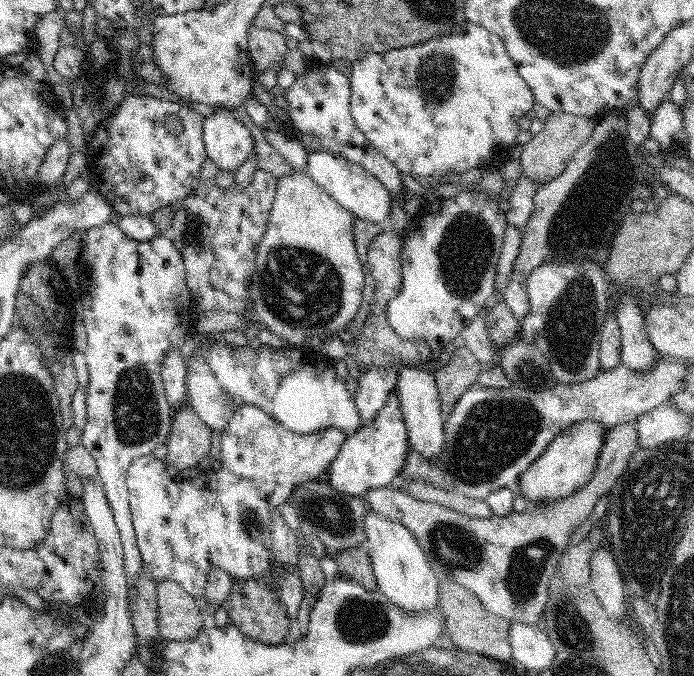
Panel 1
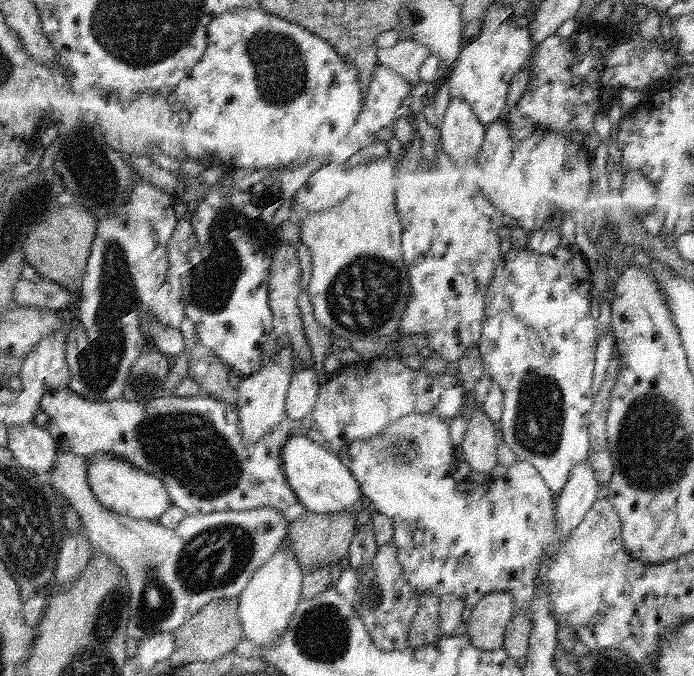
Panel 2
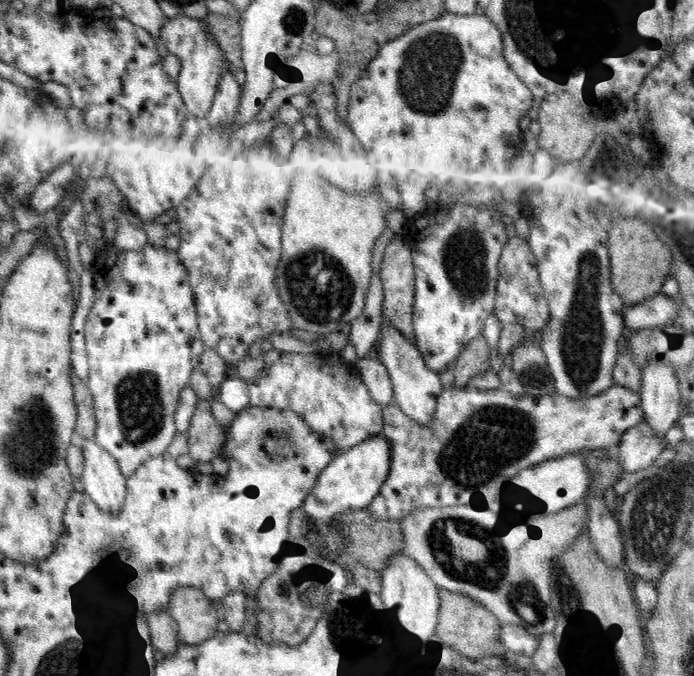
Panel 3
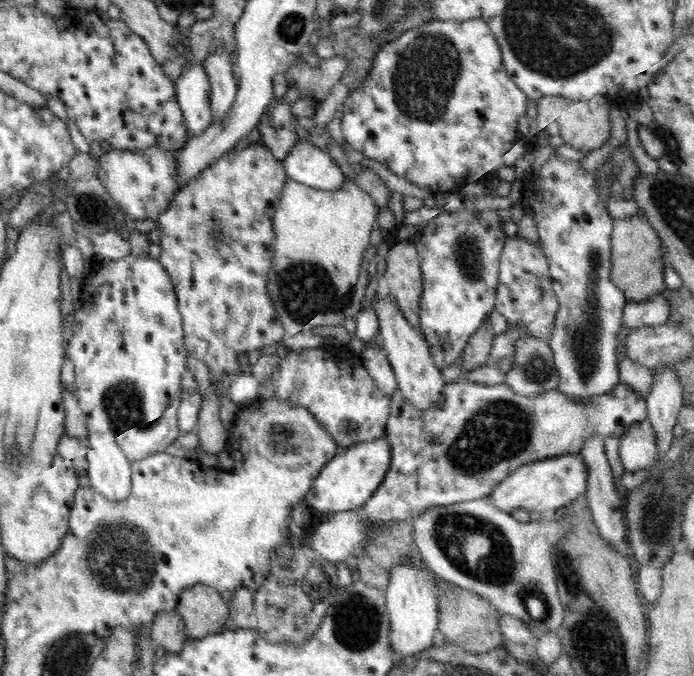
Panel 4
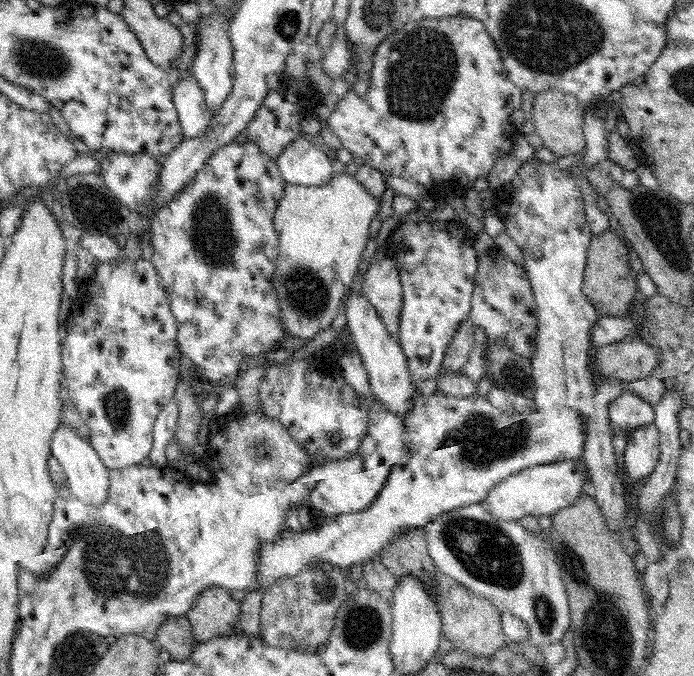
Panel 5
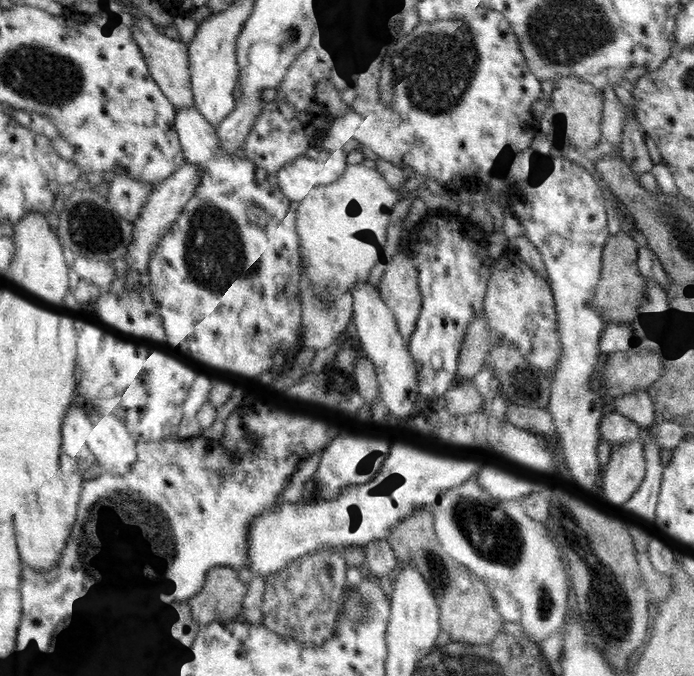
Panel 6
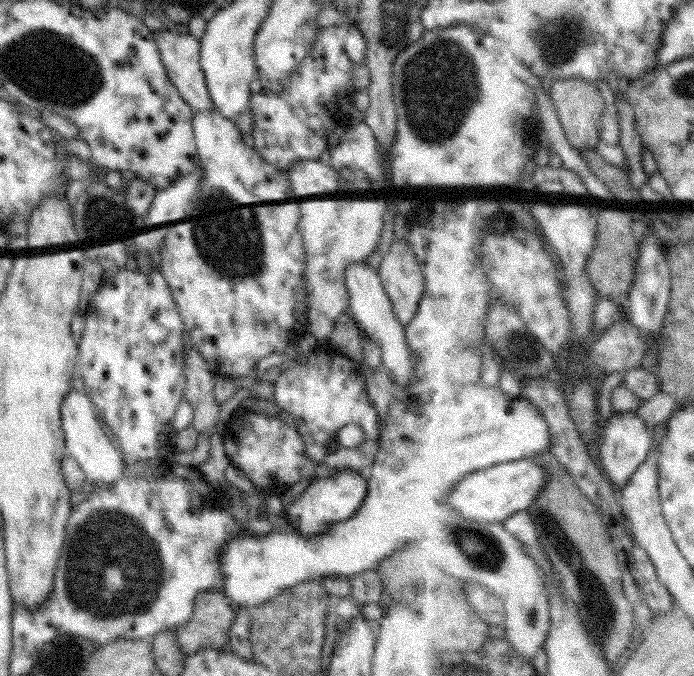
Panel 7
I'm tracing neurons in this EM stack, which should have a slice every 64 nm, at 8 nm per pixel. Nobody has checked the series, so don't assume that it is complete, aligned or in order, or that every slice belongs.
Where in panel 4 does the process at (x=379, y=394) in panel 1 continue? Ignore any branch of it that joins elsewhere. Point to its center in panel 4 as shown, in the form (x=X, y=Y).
(x=376, y=361)

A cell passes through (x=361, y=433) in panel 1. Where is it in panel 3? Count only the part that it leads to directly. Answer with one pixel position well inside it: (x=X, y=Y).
(x=351, y=482)

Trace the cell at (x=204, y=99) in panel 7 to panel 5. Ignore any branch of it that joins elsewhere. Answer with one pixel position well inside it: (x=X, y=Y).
(x=163, y=42)

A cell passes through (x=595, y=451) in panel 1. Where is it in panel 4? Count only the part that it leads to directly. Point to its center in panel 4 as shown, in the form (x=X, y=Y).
(x=554, y=483)

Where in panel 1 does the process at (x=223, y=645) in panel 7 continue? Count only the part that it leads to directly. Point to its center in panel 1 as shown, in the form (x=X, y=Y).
(x=179, y=618)

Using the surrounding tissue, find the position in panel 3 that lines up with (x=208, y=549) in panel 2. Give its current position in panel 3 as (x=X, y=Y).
(x=470, y=541)

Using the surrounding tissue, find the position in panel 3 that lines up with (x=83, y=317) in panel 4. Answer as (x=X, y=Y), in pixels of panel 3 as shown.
(x=97, y=312)

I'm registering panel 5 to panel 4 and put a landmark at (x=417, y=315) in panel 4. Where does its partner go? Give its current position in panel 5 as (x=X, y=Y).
(x=394, y=325)

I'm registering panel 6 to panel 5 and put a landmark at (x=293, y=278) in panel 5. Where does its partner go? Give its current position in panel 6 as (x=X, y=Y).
(x=308, y=280)

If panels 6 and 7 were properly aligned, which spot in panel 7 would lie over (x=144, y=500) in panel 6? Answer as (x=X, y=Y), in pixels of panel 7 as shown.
(x=130, y=523)

